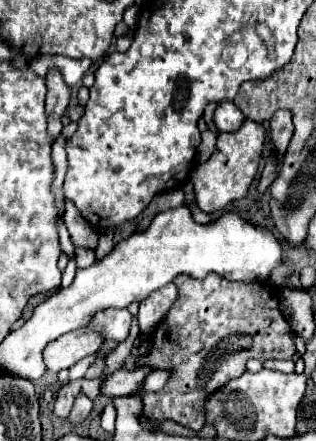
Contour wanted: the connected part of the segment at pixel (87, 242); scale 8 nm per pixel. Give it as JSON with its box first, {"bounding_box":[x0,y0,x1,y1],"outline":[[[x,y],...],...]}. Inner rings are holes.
{"bounding_box":[65,201,99,249],"outline":[[[67,201],[65,203],[65,225],[69,229],[71,241],[75,243],[75,247],[81,249],[97,249],[99,232],[95,231],[77,211],[77,207]]]}

